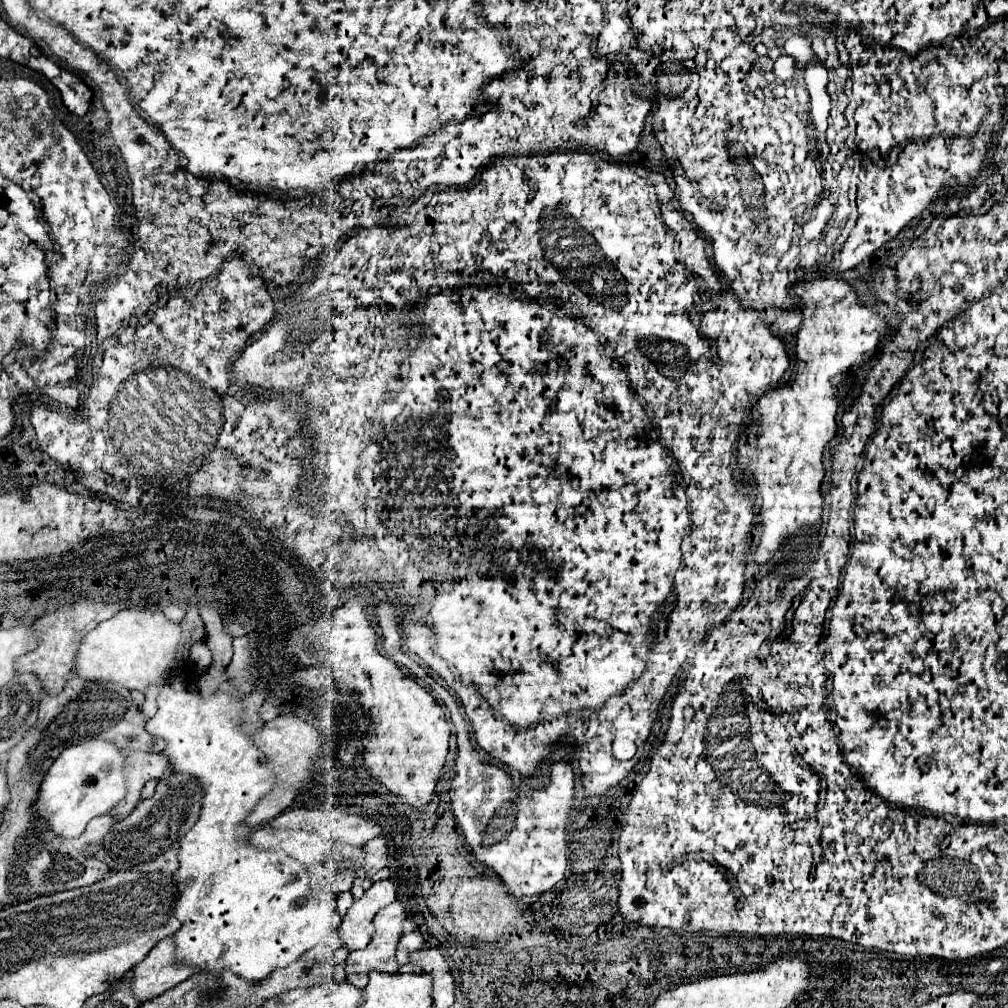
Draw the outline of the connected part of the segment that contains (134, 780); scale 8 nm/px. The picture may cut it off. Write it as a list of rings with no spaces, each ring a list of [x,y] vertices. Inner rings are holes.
[[[133,751],[127,757],[127,795],[113,811],[115,819],[125,819],[141,799],[141,789],[149,779],[159,779],[167,771],[169,761],[163,753]]]

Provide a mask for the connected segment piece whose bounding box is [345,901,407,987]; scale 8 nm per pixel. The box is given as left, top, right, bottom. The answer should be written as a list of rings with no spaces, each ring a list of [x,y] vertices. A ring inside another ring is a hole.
[[[401,901],[391,903],[389,907],[381,909],[375,915],[373,925],[375,925],[377,933],[373,935],[371,943],[361,951],[353,951],[345,963],[347,979],[353,985],[365,987],[369,971],[397,973],[399,963],[395,961],[395,949],[401,939],[405,919],[407,919],[407,913],[405,913],[405,907],[401,905]]]

